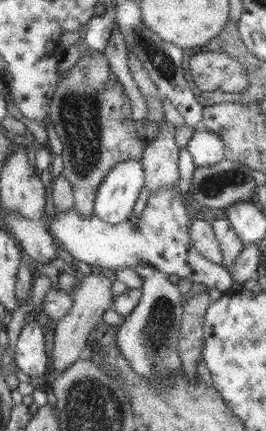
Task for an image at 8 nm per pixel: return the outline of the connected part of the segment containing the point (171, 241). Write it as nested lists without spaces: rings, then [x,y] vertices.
[[[164,186],[149,195],[135,227],[129,221],[116,225],[102,221],[94,213],[90,217],[82,217],[75,209],[69,209],[56,211],[47,228],[55,241],[62,243],[64,250],[88,265],[116,271],[125,267],[134,269],[139,263],[149,263],[172,279],[188,279],[192,283],[202,283],[226,293],[234,283],[232,276],[226,267],[212,263],[196,251],[189,232],[192,222],[178,186]]]

